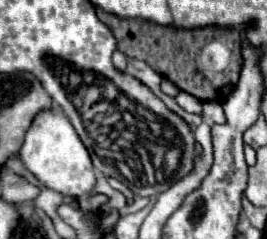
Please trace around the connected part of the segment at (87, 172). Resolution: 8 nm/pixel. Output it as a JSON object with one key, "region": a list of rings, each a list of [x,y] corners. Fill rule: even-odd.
{"region":[[[60,106],[42,110],[34,118],[30,130],[26,132],[26,140],[18,156],[22,158],[24,166],[50,190],[56,190],[74,198],[82,198],[92,194],[96,186],[96,174],[94,174],[90,154],[86,146],[80,142],[80,136],[76,134],[70,118],[60,110]]]}

